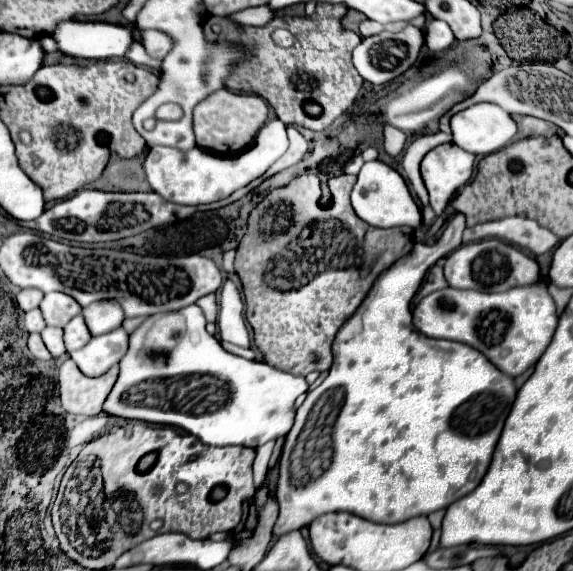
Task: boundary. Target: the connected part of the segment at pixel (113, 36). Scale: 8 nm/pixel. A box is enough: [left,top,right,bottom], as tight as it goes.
[52,22,132,60]

